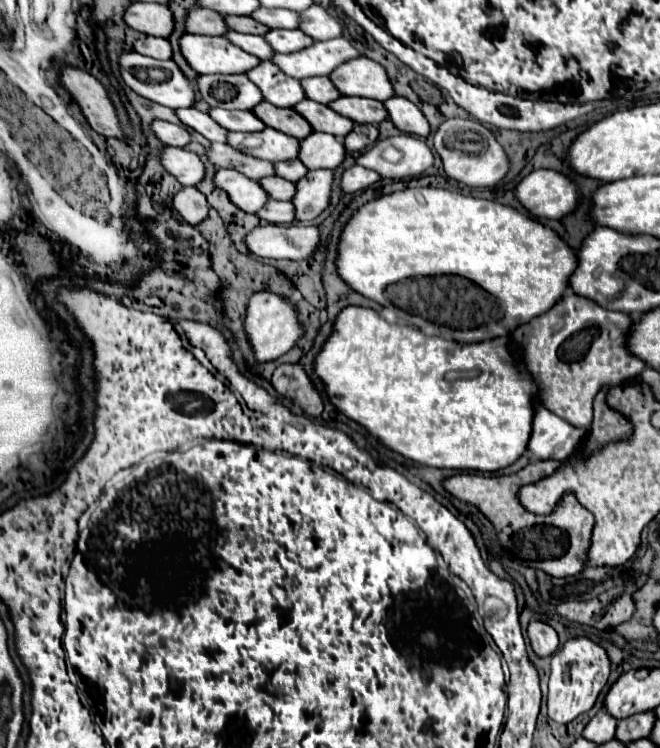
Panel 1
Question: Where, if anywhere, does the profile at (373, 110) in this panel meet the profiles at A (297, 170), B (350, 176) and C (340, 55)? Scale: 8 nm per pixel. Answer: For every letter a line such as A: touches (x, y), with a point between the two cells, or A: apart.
A: apart
B: apart
C: apart

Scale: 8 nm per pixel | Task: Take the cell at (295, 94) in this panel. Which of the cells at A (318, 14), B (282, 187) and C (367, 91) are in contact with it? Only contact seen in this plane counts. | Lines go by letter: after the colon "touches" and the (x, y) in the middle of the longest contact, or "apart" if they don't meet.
A: apart
B: apart
C: apart

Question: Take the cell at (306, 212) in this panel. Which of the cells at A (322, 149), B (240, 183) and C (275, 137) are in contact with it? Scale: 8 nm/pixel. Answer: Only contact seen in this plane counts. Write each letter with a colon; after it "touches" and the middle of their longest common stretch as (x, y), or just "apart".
A: touches (321, 168)
B: apart
C: apart

